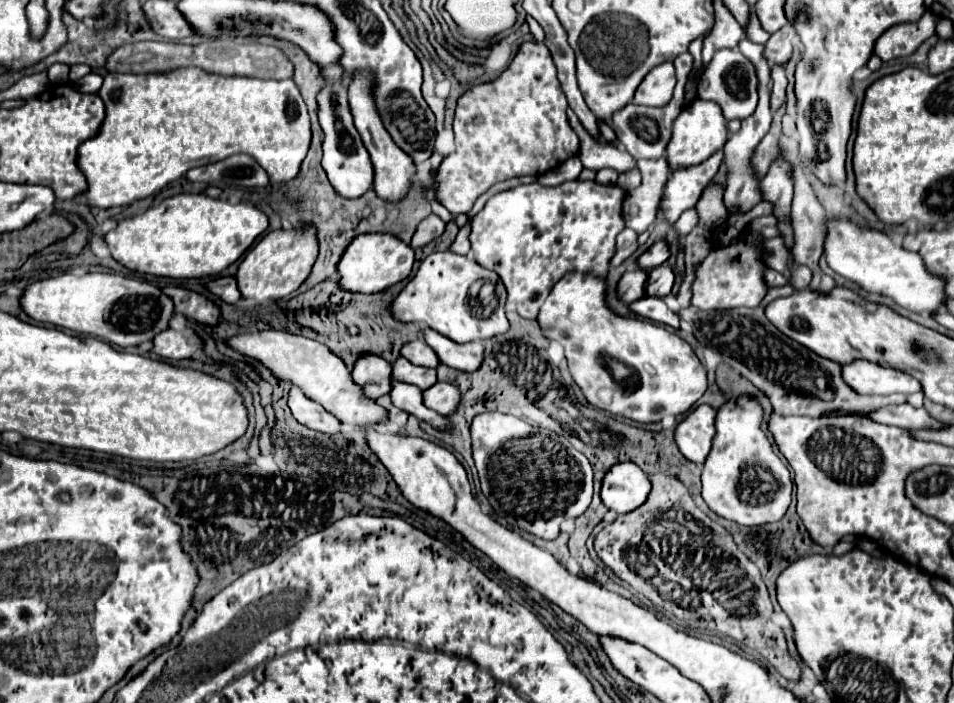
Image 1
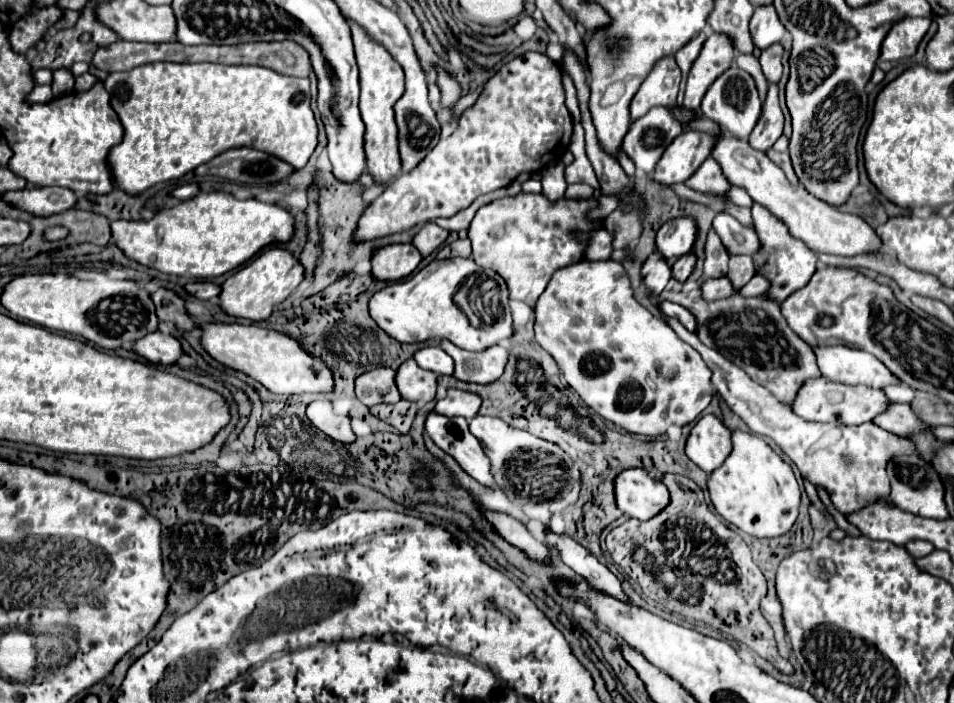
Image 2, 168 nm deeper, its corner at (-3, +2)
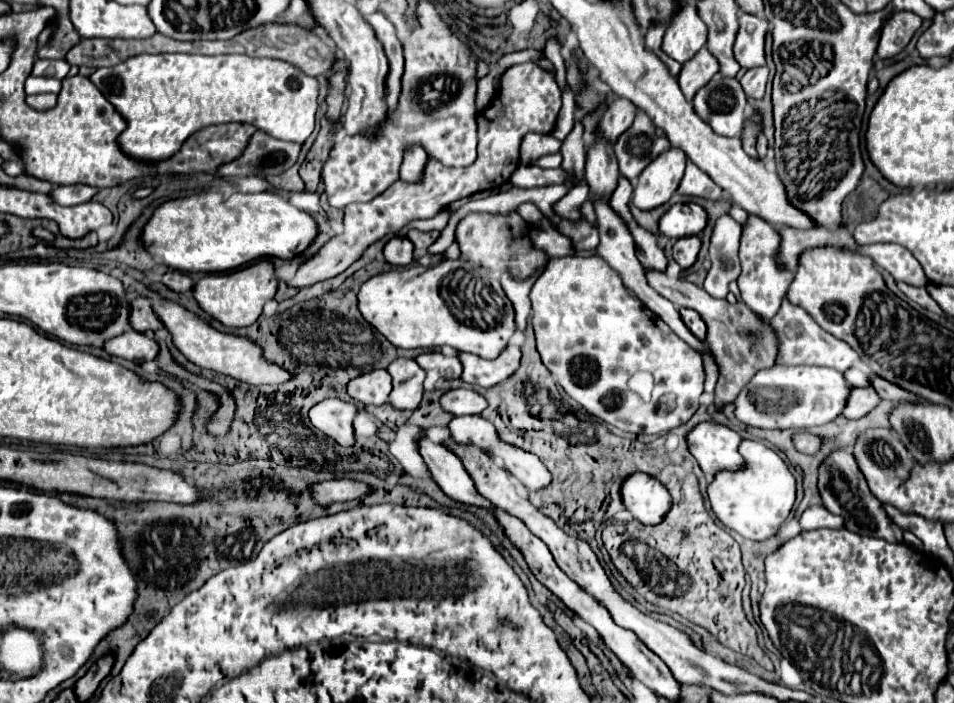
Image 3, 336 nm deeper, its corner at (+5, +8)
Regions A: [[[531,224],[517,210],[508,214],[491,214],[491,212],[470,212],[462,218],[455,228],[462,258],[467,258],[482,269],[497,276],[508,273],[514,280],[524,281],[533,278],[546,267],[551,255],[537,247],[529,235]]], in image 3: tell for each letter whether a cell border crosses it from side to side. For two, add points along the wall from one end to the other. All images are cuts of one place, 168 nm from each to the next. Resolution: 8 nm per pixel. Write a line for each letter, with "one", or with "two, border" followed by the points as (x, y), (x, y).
A: one

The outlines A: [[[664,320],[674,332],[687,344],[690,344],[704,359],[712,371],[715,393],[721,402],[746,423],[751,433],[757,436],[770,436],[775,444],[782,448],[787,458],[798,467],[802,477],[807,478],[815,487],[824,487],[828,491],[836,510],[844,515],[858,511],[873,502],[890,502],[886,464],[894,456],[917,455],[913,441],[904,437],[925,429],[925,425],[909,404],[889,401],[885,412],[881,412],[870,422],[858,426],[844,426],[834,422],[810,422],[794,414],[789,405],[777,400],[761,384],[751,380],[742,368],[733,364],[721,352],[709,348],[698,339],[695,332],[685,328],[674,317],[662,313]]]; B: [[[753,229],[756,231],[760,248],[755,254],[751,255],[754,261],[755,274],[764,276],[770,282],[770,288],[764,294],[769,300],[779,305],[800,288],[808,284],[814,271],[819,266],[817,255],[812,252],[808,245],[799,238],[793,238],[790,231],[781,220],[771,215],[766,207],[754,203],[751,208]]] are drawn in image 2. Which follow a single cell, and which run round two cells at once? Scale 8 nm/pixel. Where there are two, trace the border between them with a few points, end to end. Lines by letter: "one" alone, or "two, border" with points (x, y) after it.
A: two, border (870, 421), (887, 430), (903, 438)
B: one

